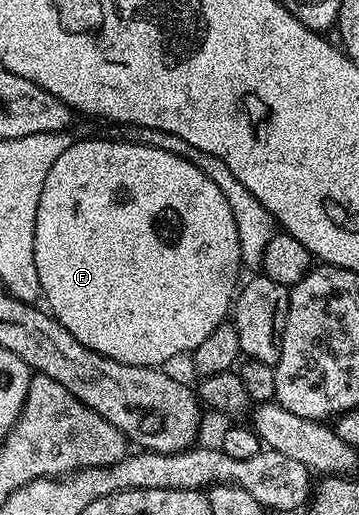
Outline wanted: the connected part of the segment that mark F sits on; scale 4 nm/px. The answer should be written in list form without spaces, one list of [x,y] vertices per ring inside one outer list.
[[[93,138],[90,142],[74,141],[72,146],[65,149],[63,156],[51,164],[51,172],[47,172],[47,180],[43,180],[43,192],[39,192],[39,208],[35,216],[35,268],[39,272],[39,284],[48,313],[57,319],[60,326],[67,328],[67,332],[71,332],[79,344],[123,364],[160,367],[165,364],[161,362],[169,362],[180,354],[188,355],[199,348],[199,344],[203,344],[203,340],[215,332],[218,324],[226,321],[239,286],[237,273],[242,272],[243,265],[235,216],[232,215],[227,196],[219,190],[214,180],[209,179],[195,164],[171,152],[143,146],[133,140],[100,142]]]

